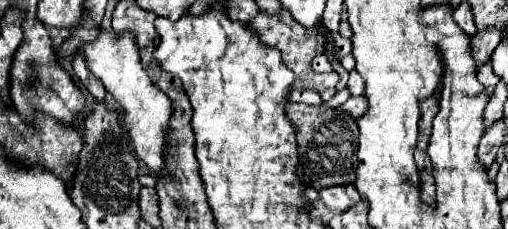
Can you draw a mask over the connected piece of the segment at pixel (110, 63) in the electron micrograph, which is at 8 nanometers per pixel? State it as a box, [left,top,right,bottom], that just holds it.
[77,30,173,178]

